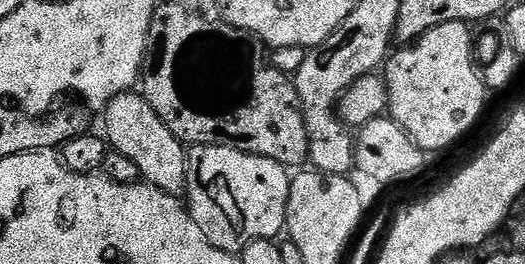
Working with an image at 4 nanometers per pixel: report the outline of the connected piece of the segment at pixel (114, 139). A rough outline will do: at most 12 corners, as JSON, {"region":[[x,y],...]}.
{"region":[[137,91],[104,109],[105,139],[145,183],[186,186],[187,149]]}

